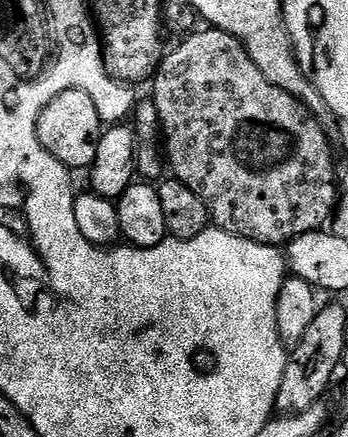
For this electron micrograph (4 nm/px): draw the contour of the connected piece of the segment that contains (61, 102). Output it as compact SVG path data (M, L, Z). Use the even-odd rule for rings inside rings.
M64 90L64 94L56 94L56 98L52 98L52 102L48 102L48 106L44 106L44 110L40 110L40 118L36 122L36 134L38 135L38 146L43 148L48 156L56 158L64 167L77 170L89 170L94 165L96 158L96 146L100 146L100 138L104 131L104 123L102 124L102 112L99 101L88 98L88 94L84 94L84 90Z

